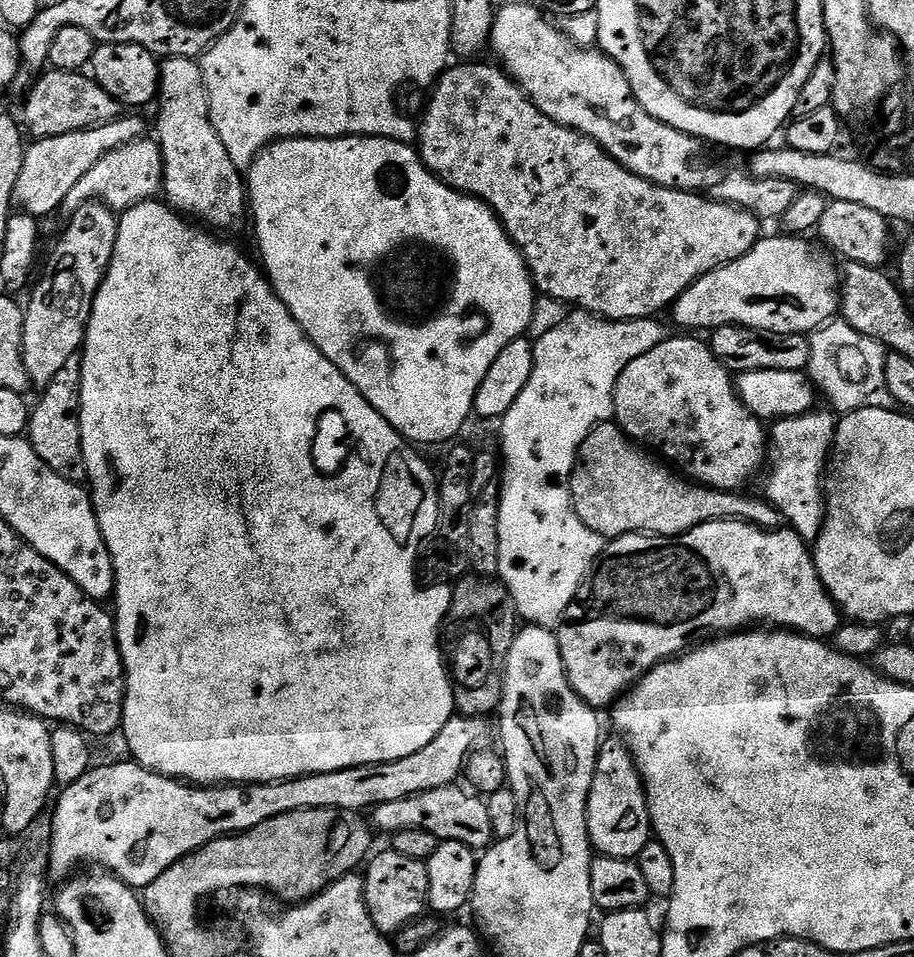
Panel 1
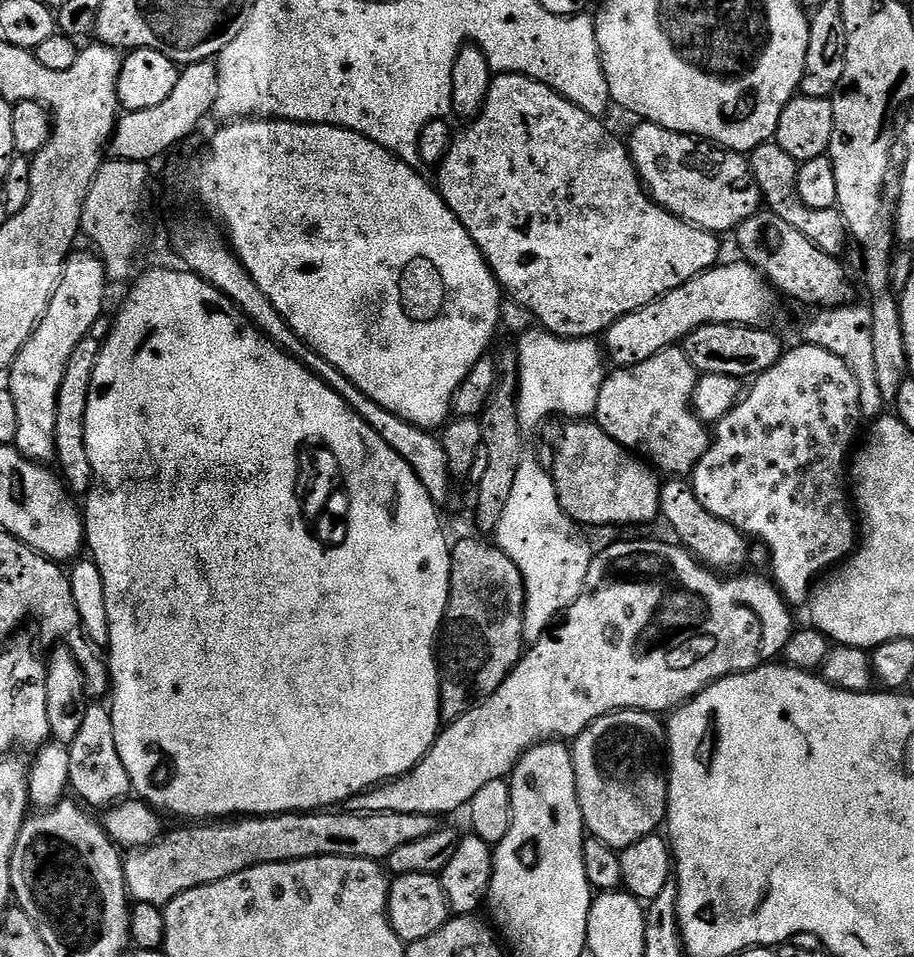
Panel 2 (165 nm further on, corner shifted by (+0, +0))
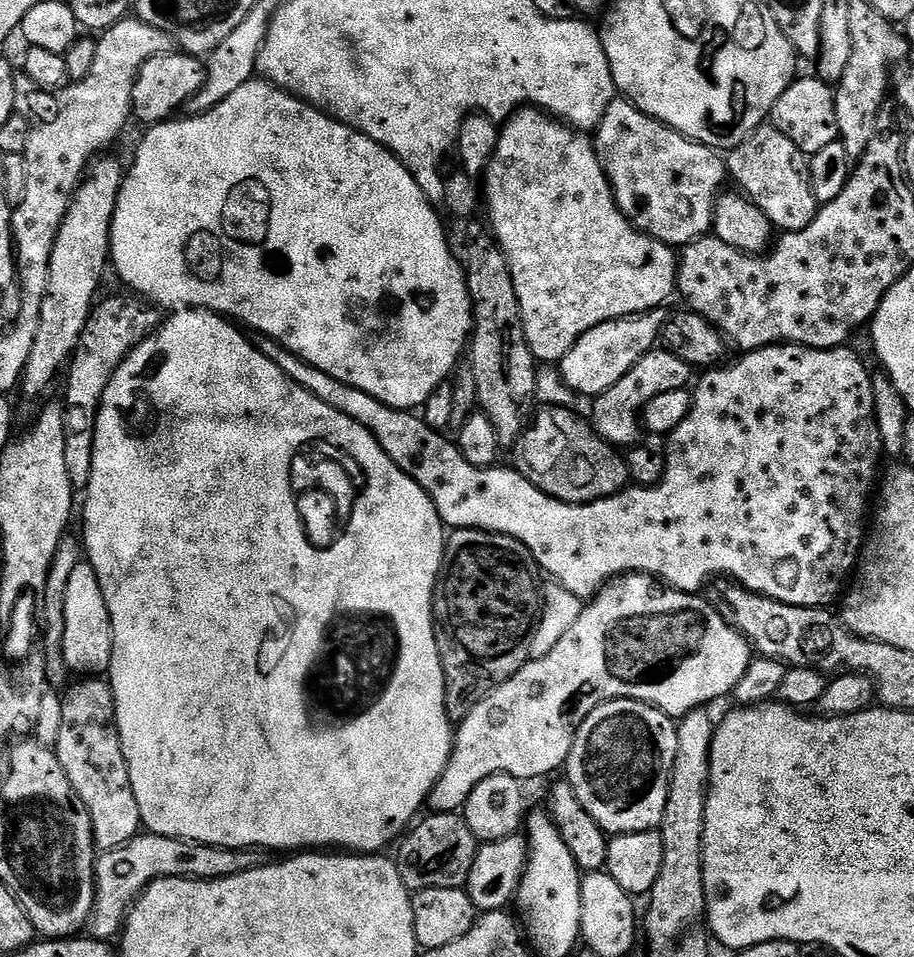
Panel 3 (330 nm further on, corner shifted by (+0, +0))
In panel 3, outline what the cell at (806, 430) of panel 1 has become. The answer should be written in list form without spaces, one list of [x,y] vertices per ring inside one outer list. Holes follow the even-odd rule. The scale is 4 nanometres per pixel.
[[[259,334],[251,337],[252,344],[262,354],[266,354],[266,358],[270,358],[270,362],[274,362],[274,366],[278,366],[285,372],[290,378],[294,378],[294,382],[298,382],[298,386],[302,386],[302,390],[310,390],[310,394],[314,394],[314,398],[320,399],[322,402],[326,402],[326,406],[334,406],[334,410],[338,410],[338,414],[346,414],[346,418],[354,418],[354,422],[358,422],[358,426],[362,426],[366,430],[370,430],[370,434],[374,438],[374,442],[378,442],[378,446],[382,446],[382,450],[386,450],[388,455],[397,466],[405,472],[414,482],[418,482],[418,486],[422,486],[424,493],[430,498],[430,502],[434,502],[434,506],[438,510],[441,520],[449,529],[459,530],[461,528],[477,528],[483,532],[497,532],[498,534],[506,534],[510,538],[514,538],[518,542],[522,542],[522,546],[526,546],[526,550],[530,550],[533,561],[538,565],[540,563],[539,571],[541,573],[549,572],[552,575],[551,579],[557,584],[561,584],[566,590],[570,590],[570,594],[574,594],[582,601],[589,601],[596,593],[602,591],[611,580],[616,579],[617,576],[624,576],[627,572],[645,572],[647,576],[654,576],[657,580],[665,583],[670,588],[677,588],[680,592],[695,592],[699,593],[705,586],[713,583],[714,578],[724,577],[730,580],[736,581],[737,584],[741,584],[746,590],[751,592],[757,592],[762,594],[766,598],[774,598],[778,602],[783,604],[789,604],[790,606],[802,606],[803,608],[819,608],[821,606],[831,605],[831,600],[836,595],[839,597],[841,593],[845,591],[846,585],[849,583],[850,577],[853,575],[854,569],[858,564],[858,557],[863,549],[866,539],[866,521],[870,516],[870,501],[874,496],[874,489],[878,484],[878,476],[876,480],[876,471],[880,468],[880,460],[882,461],[882,449],[880,447],[880,435],[878,434],[878,422],[874,418],[874,390],[872,389],[872,372],[870,368],[860,361],[860,356],[856,352],[851,352],[851,347],[845,346],[842,348],[803,348],[800,344],[772,344],[769,348],[755,348],[752,352],[743,353],[733,364],[725,363],[723,366],[713,367],[711,370],[705,371],[704,376],[700,381],[695,381],[696,388],[692,392],[692,409],[687,418],[682,421],[681,424],[675,428],[672,433],[667,437],[666,443],[666,455],[664,457],[664,476],[656,484],[651,486],[629,486],[624,489],[623,492],[617,492],[614,496],[608,496],[605,500],[594,500],[591,502],[565,502],[556,499],[555,495],[544,492],[540,488],[535,488],[532,485],[531,480],[527,480],[525,476],[516,471],[515,467],[508,466],[508,468],[498,468],[498,466],[480,467],[478,465],[471,465],[470,462],[463,457],[460,449],[457,445],[447,440],[444,437],[443,431],[430,427],[427,422],[424,421],[423,415],[417,414],[412,410],[405,410],[402,408],[392,408],[386,402],[378,402],[378,398],[370,398],[370,394],[366,394],[366,390],[358,390],[354,386],[346,386],[346,382],[338,382],[338,378],[330,378],[330,374],[324,373],[322,370],[318,370],[318,366],[310,366],[310,362],[306,362],[301,356],[296,356],[290,350],[286,350],[286,346],[282,346],[278,342],[274,342],[274,338],[269,336],[262,336]]]

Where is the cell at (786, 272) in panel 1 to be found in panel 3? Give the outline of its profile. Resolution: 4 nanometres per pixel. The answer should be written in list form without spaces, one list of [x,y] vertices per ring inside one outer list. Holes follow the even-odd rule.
[[[657,310],[655,312],[643,312],[637,316],[624,316],[621,320],[611,320],[602,322],[578,342],[574,342],[571,350],[558,361],[558,371],[560,377],[566,382],[568,389],[574,394],[580,392],[587,398],[595,398],[602,395],[614,382],[626,378],[626,374],[637,362],[644,357],[647,352],[653,351],[657,347],[664,330],[665,313]]]

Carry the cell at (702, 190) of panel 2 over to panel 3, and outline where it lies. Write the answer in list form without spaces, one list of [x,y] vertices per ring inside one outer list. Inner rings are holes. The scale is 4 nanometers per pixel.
[[[623,98],[609,102],[599,128],[595,129],[594,143],[613,196],[622,214],[638,231],[673,246],[691,244],[712,232],[712,211],[726,181],[726,160],[717,149],[688,139]]]

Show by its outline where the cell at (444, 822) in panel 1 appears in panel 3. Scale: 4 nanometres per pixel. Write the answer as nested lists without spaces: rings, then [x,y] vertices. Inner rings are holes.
[[[137,834],[130,842],[101,851],[96,857],[96,901],[92,919],[88,921],[87,935],[94,940],[106,941],[119,937],[122,925],[128,919],[129,908],[149,888],[153,880],[217,880],[242,874],[251,868],[261,868],[269,860],[269,853],[264,850],[219,848],[178,838]]]

